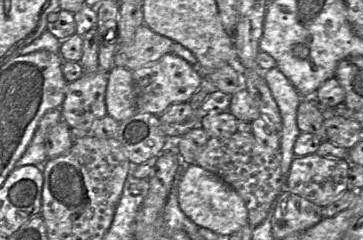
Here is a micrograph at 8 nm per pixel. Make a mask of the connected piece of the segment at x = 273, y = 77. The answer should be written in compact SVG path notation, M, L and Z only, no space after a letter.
M278 68L263 72L263 77L279 107L282 117L280 153L281 172L285 189L291 162L295 158L293 146L298 135L302 133L297 124L297 112L300 103L303 101L303 97Z

